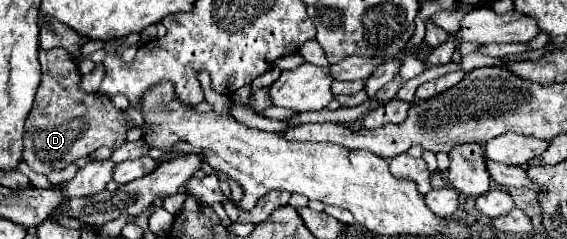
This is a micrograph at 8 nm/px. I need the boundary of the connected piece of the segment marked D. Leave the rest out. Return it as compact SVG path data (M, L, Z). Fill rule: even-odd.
M64 48L40 50L42 82L36 92L34 106L24 124L24 162L38 174L62 170L82 156L90 156L96 148L120 148L126 142L132 122L116 110L106 94L88 94L80 88L82 74L70 52Z

